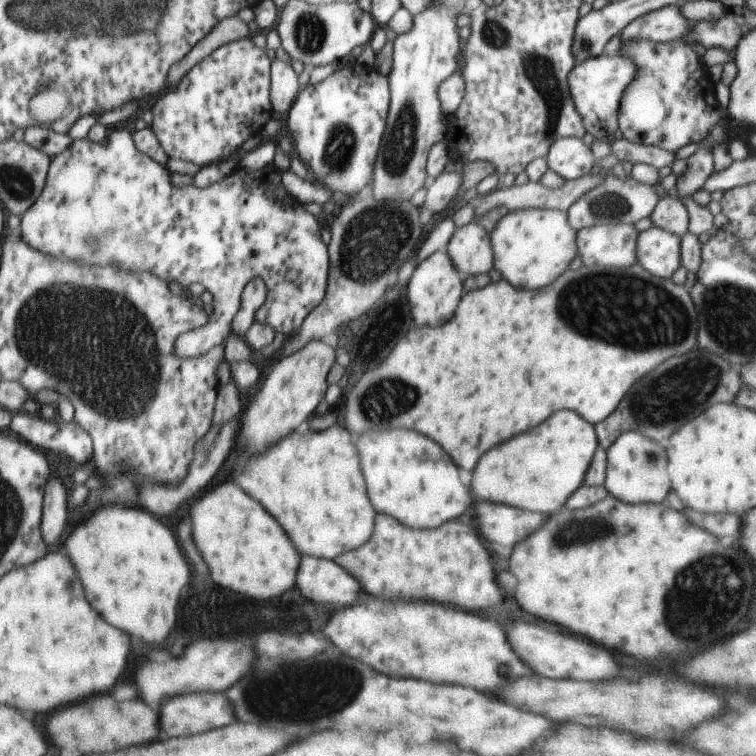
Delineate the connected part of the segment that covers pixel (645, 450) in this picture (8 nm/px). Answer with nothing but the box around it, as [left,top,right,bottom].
[602,430,669,503]

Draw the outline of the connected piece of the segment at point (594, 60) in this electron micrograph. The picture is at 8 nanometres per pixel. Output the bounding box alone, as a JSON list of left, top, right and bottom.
[569,53,638,141]

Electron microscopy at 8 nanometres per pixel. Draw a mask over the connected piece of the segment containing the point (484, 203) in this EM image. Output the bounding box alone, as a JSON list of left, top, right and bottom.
[473,173,604,222]

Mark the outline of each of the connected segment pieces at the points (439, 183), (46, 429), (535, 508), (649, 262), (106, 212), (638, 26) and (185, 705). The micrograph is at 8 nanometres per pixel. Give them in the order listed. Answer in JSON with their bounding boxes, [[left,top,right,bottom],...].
[[421,172,460,214],[10,413,94,466],[472,410,597,516],[637,227,679,279],[21,129,329,359],[620,5,692,44],[163,691,237,736]]

